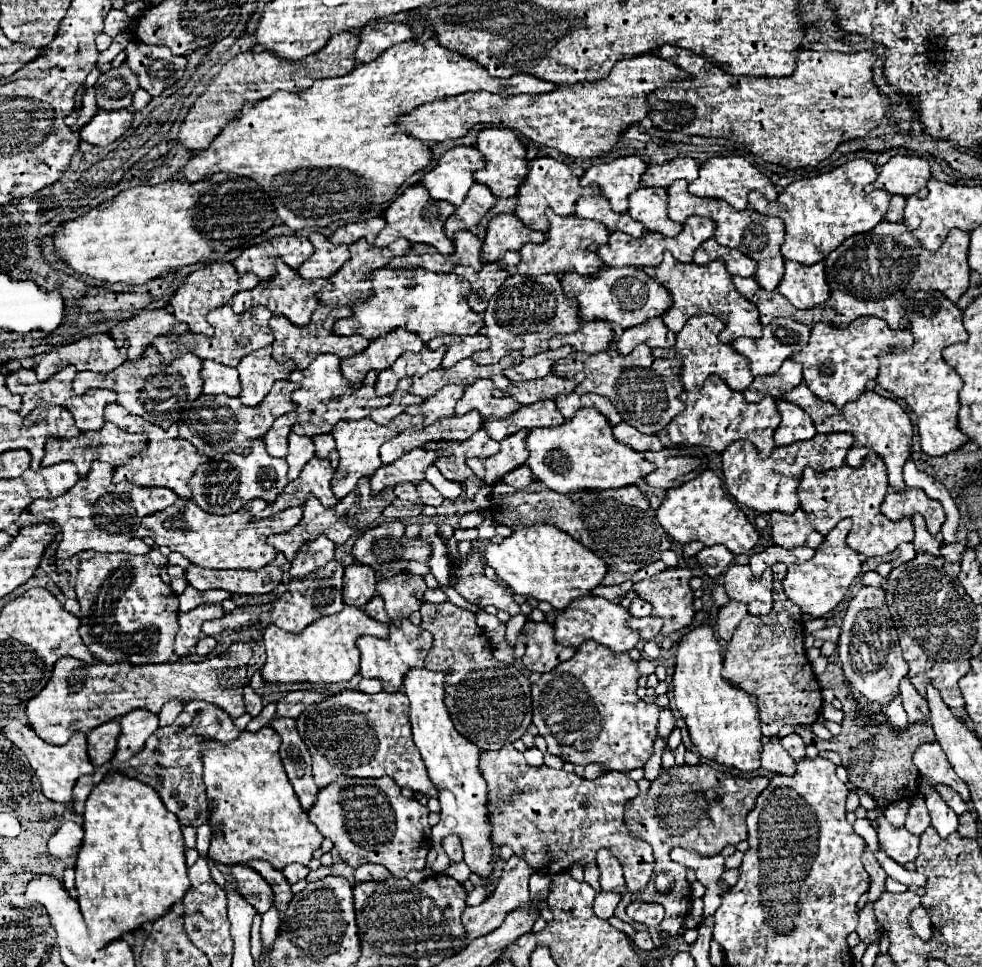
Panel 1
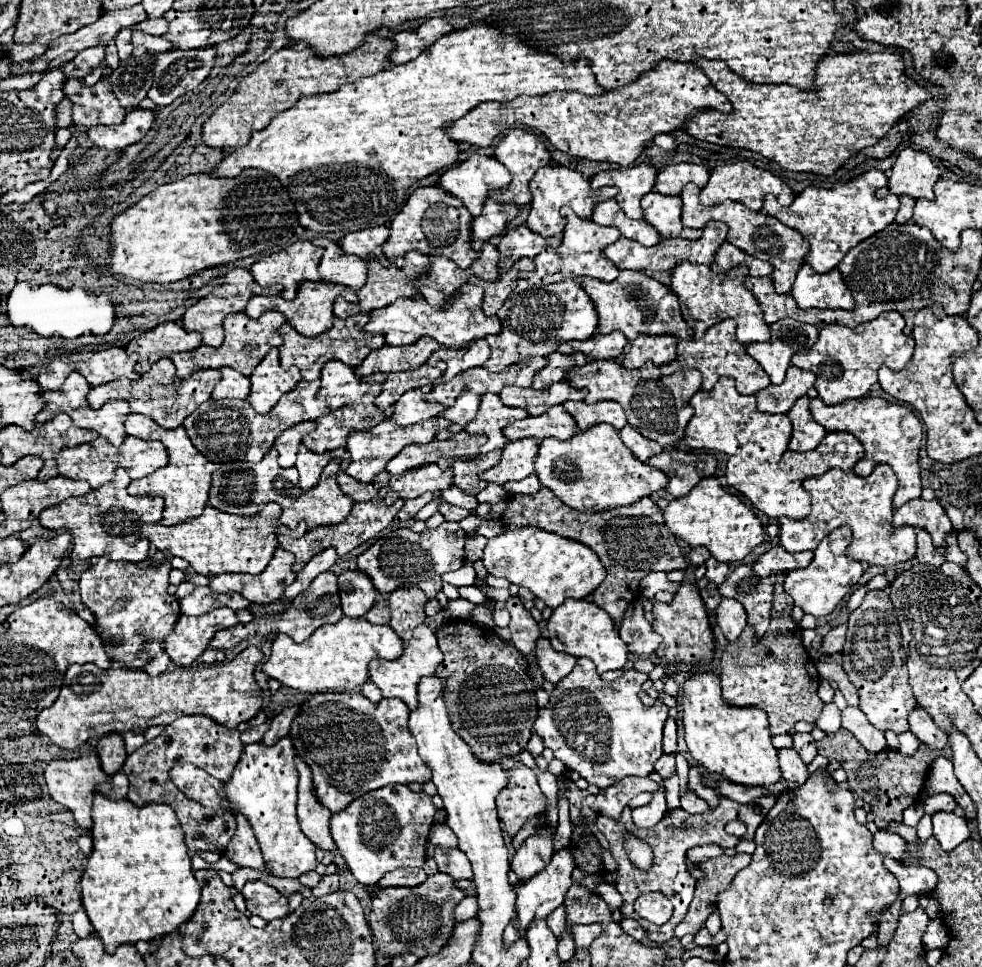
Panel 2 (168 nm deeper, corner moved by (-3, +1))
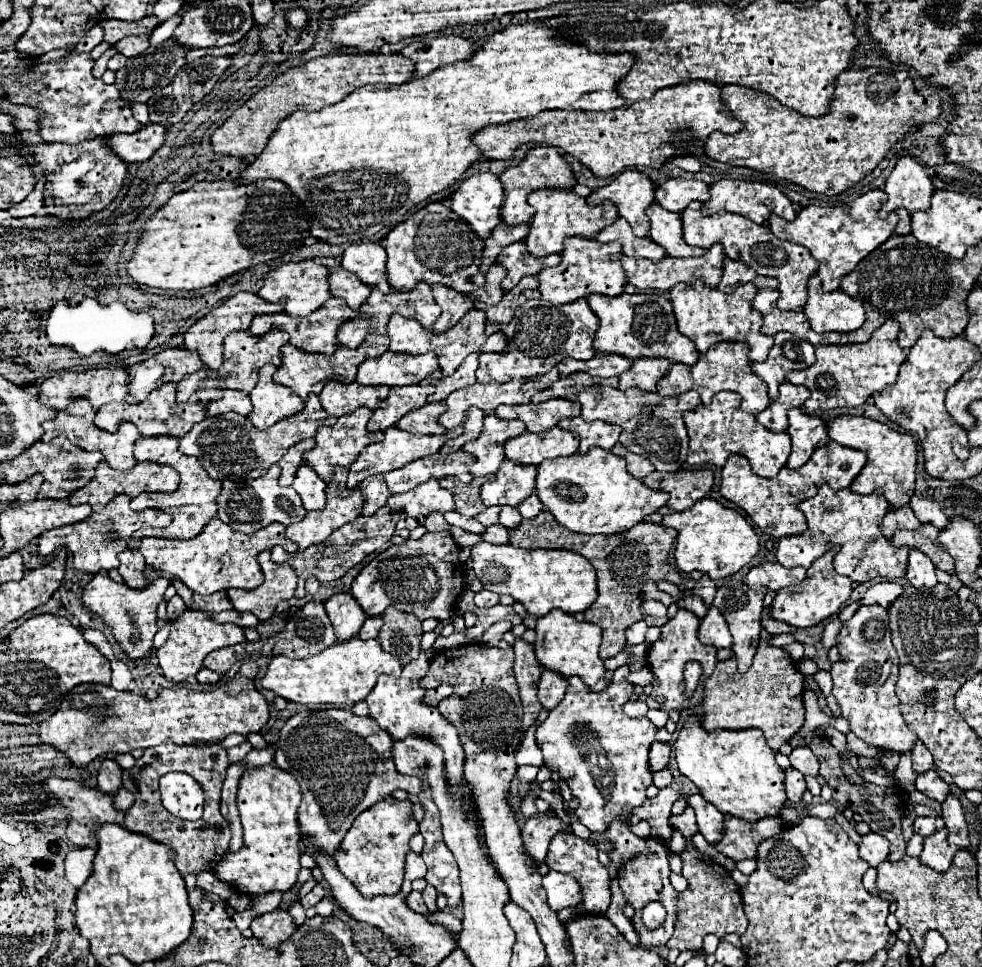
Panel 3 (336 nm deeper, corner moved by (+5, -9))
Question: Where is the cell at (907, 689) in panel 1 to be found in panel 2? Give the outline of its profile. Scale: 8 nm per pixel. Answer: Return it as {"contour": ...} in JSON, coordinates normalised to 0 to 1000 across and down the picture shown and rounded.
{"contour":[[[931,731],[925,739],[927,756],[943,770],[949,770],[949,775],[959,775],[965,770],[965,760],[949,746],[949,741],[939,731]]]}

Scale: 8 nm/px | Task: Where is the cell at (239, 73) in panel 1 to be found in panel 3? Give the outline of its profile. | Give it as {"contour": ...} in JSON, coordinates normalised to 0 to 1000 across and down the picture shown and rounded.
{"contour":[[[338,53],[330,59],[318,61],[308,69],[297,69],[289,78],[281,80],[271,92],[263,94],[255,104],[251,104],[238,119],[218,135],[216,152],[224,160],[236,160],[242,164],[257,164],[269,156],[283,127],[289,125],[299,115],[326,115],[334,109],[348,104],[360,92],[377,86],[401,86],[411,88],[420,82],[422,65],[411,57],[387,57],[387,55],[352,55]]]}

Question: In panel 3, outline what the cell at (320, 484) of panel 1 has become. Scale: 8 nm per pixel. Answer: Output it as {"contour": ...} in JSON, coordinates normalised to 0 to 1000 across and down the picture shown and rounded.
{"contour":[[[338,506],[332,508],[334,522],[328,528],[316,528],[312,531],[312,537],[305,541],[299,541],[291,547],[291,555],[299,562],[303,562],[305,570],[310,570],[316,564],[324,564],[330,557],[338,553],[338,549],[346,547],[350,541],[363,537],[369,531],[371,512],[367,506],[356,506],[356,512],[342,510]]]}

